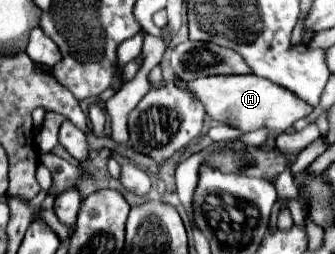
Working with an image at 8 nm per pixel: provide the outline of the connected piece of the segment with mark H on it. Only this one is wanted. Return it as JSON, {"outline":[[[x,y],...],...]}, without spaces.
{"outline":[[[213,75],[213,77],[199,77],[195,81],[175,81],[175,85],[189,89],[195,97],[199,97],[205,105],[205,111],[229,127],[241,129],[241,131],[255,131],[255,129],[269,129],[273,131],[273,139],[265,139],[261,143],[261,149],[273,149],[275,137],[283,133],[287,127],[291,127],[297,119],[309,115],[313,111],[311,105],[307,105],[303,99],[299,99],[293,91],[271,83],[263,77],[255,75]]]}

